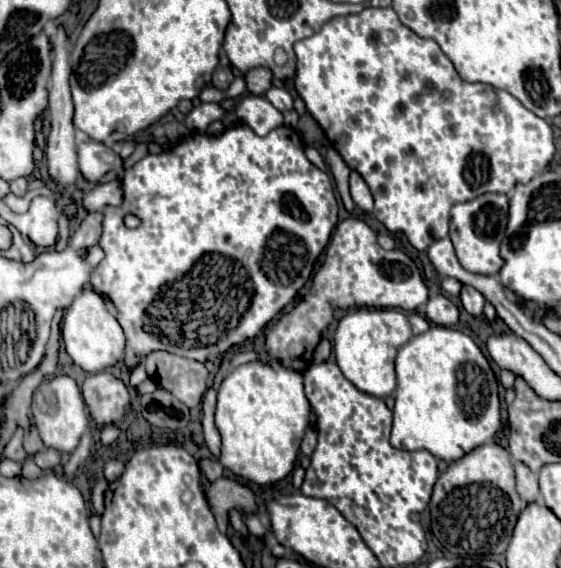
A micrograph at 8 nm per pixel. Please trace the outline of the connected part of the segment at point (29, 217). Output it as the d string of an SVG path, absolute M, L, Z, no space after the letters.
M35 196L27 214L19 216L17 228L37 246L55 246L59 234L59 208L55 200L47 196Z

